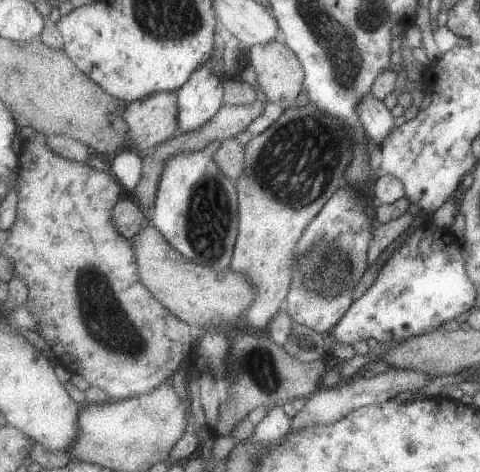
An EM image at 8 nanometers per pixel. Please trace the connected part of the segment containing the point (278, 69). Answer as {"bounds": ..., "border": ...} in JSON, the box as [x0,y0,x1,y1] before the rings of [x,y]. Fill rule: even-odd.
{"bounds":[248,40,306,110],"border":[[[273,40],[269,43],[254,45],[250,49],[250,57],[248,60],[255,69],[257,77],[257,85],[263,92],[263,95],[275,104],[278,104],[286,110],[294,107],[294,101],[305,92],[306,71],[304,63],[299,59],[296,51],[293,51],[289,44]]]}

